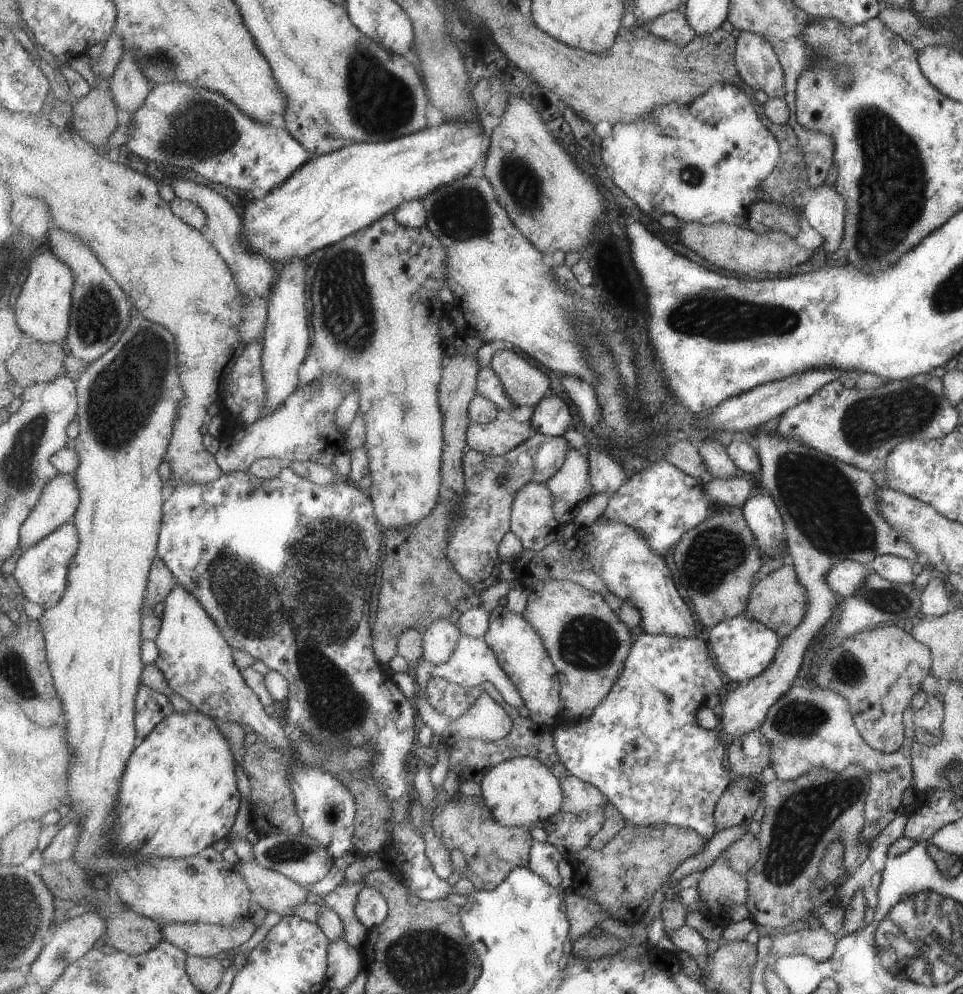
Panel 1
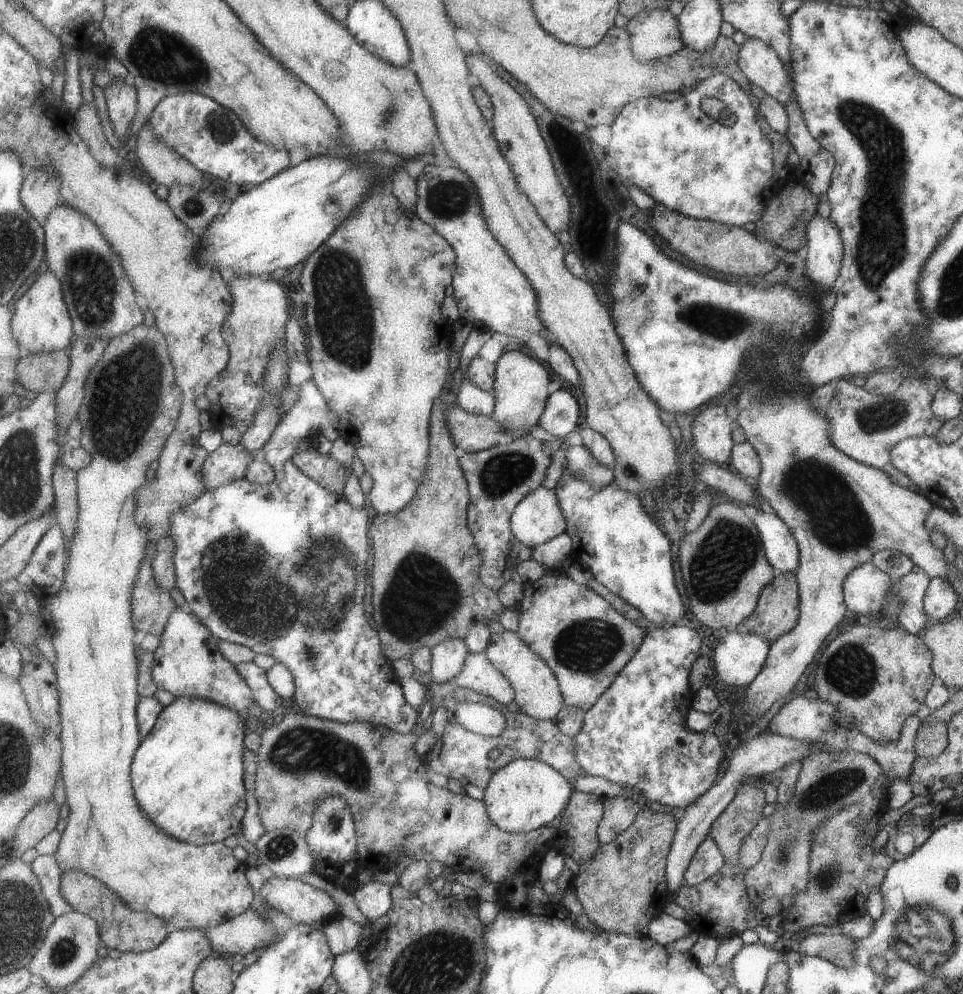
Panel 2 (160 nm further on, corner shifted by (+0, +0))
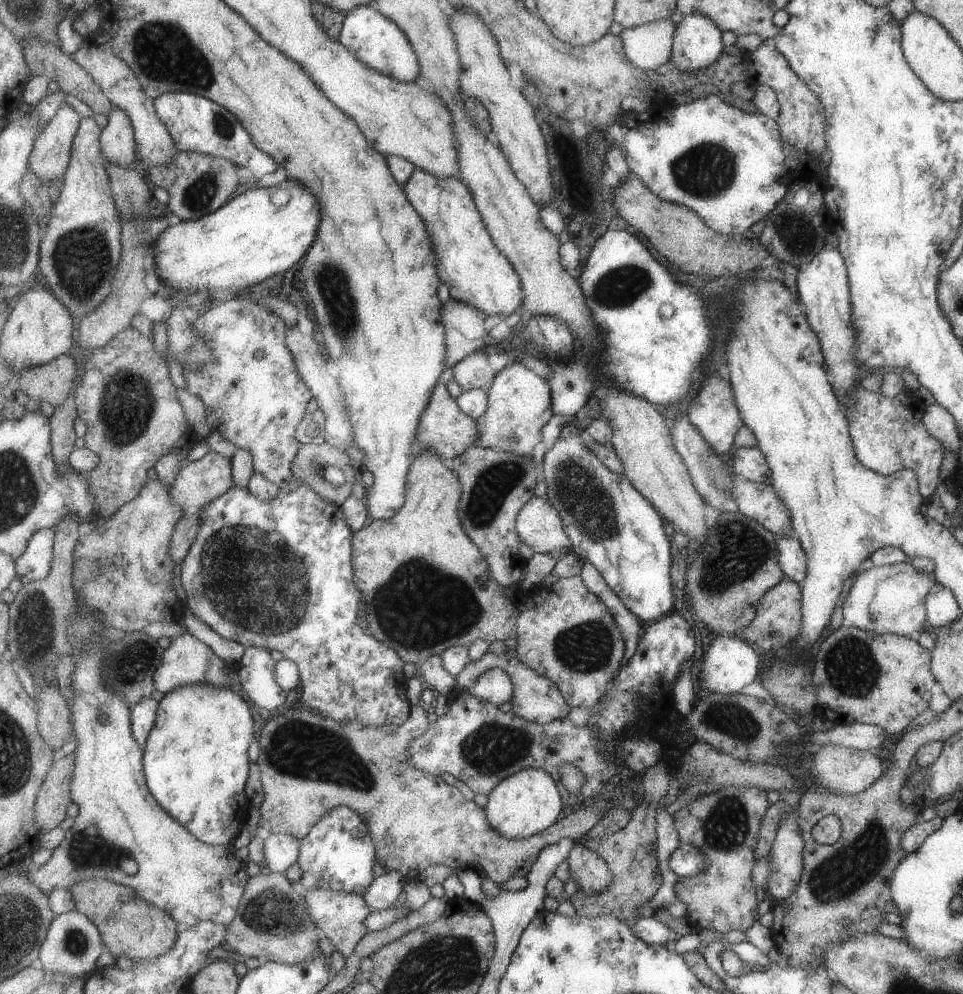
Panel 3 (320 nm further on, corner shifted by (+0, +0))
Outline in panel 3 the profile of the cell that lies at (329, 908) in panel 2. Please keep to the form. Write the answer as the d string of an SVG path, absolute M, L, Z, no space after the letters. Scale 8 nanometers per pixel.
M323 889L303 890L302 892L310 910L311 920L325 932L325 936L343 956L349 958L353 954L353 950L357 948L357 944L365 938L368 931L367 917L375 910L372 910L363 895L357 893Z

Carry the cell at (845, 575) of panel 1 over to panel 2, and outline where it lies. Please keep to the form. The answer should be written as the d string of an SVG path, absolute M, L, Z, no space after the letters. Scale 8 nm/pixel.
M860 564L843 579L843 600L851 618L874 616L886 604L886 598L893 587L893 579L874 564Z

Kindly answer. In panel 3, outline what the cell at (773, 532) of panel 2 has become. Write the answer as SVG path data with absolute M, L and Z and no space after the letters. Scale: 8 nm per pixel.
M777 536L778 563L788 579L801 584L806 575L806 554L797 539Z

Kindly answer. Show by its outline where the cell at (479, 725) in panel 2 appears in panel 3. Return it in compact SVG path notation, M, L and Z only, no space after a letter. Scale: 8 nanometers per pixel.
M493 667L487 669L472 687L463 691L469 691L480 699L499 706L514 699L515 685L510 673L504 668Z

